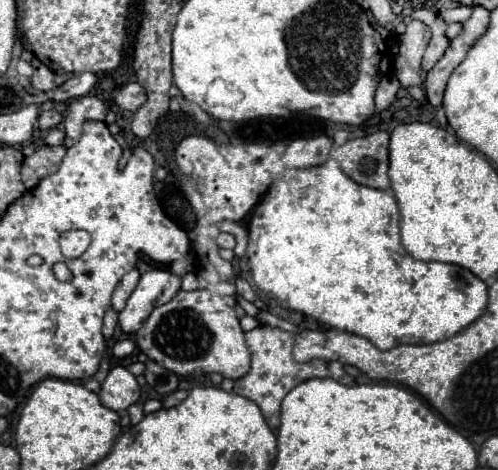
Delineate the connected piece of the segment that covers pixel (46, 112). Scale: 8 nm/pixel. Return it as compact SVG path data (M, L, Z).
M45 107L45 109L39 113L37 125L39 125L39 129L53 129L53 127L57 127L61 121L63 121L63 115L61 115L55 107Z

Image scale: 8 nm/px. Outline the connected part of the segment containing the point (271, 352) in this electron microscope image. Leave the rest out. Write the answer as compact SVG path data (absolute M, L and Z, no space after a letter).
M259 325L253 331L245 333L245 341L251 353L251 369L247 375L243 375L241 379L235 381L235 389L233 393L243 395L247 399L253 399L253 403L257 403L257 407L261 407L261 413L265 415L269 427L275 431L277 429L277 421L279 421L279 409L281 409L281 401L283 397L297 387L297 383L303 383L305 379L313 379L313 377L329 377L329 379L337 379L339 383L345 385L353 385L353 377L349 377L343 369L343 365L339 361L309 361L309 363L297 363L291 355L293 349L293 337L287 331L281 331L277 327L271 325Z

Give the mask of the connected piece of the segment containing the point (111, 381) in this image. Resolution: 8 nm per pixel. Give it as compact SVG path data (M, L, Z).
M115 367L103 381L99 399L111 411L125 411L129 405L137 403L139 383L125 367Z

